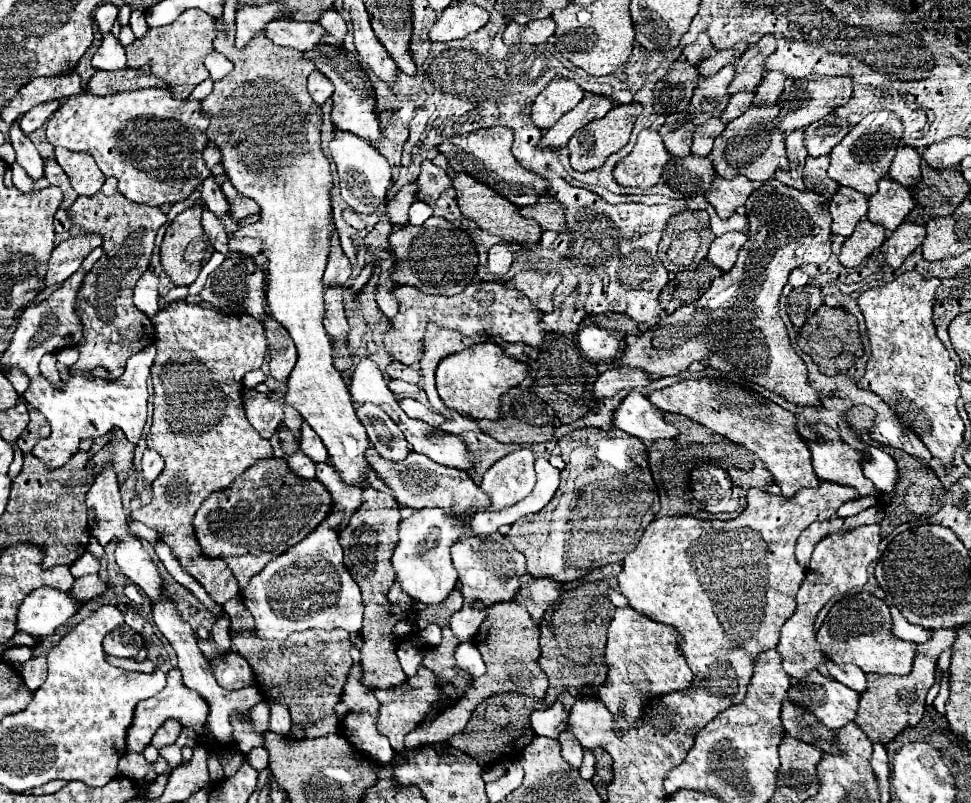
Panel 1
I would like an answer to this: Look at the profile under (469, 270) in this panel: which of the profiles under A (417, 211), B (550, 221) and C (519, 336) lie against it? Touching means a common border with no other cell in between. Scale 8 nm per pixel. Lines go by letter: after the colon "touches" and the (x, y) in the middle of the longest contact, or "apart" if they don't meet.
A: touches (422, 224)
B: apart
C: touches (434, 293)

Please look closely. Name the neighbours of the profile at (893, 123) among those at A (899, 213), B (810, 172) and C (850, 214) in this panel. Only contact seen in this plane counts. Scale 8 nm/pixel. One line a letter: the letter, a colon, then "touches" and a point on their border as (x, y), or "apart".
A: touches (877, 186)
B: touches (829, 175)
C: touches (855, 190)

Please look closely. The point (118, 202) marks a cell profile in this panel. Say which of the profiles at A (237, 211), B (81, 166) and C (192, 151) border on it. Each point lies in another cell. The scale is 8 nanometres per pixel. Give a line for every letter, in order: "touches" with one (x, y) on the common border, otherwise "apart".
A: apart
B: touches (94, 192)
C: touches (128, 198)

